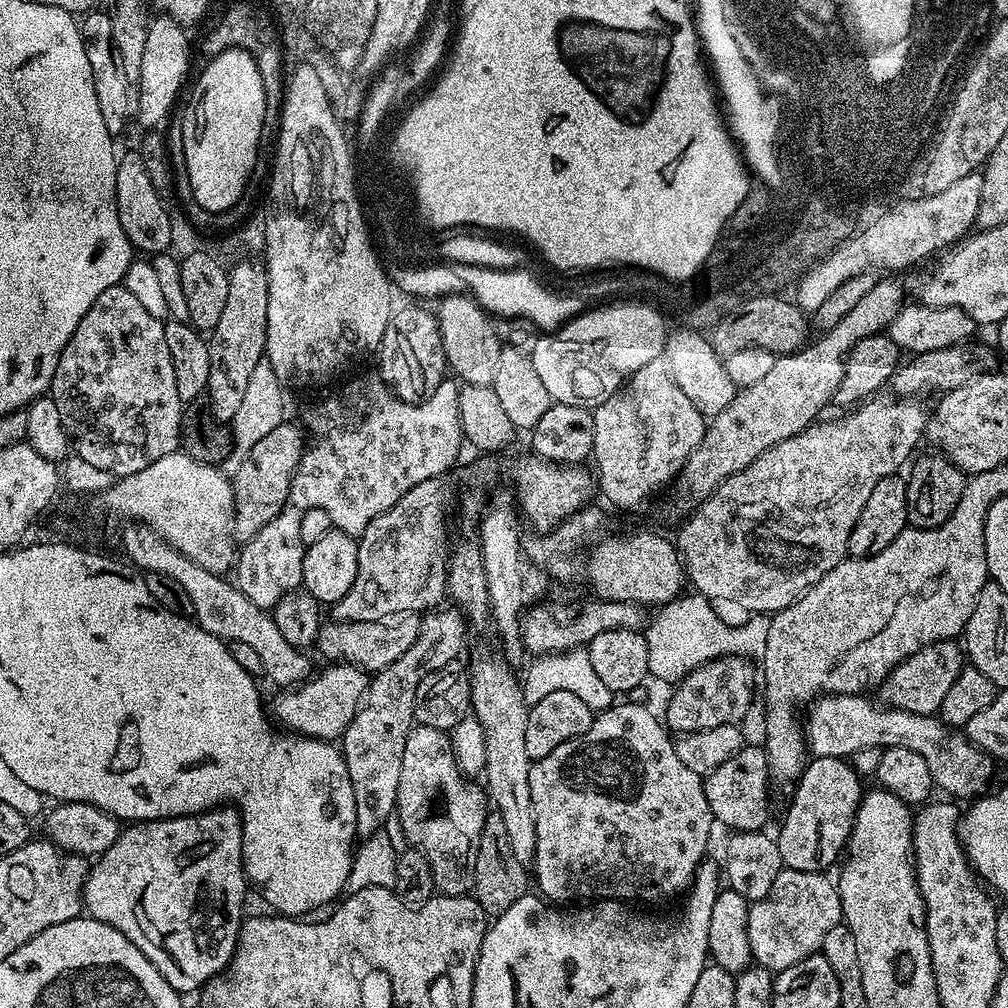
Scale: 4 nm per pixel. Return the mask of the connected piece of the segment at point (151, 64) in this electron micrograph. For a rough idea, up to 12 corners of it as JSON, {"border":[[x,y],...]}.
{"border":[[149,23],[134,112],[156,130],[188,76],[185,25]]}

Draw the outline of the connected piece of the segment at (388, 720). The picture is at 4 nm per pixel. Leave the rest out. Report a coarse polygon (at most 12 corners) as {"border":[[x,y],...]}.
{"border":[[459,608],[369,679],[342,737],[357,837],[395,813],[416,687],[461,659]]}

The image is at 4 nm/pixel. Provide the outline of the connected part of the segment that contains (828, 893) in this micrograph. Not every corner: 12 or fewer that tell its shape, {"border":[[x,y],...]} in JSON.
{"border":[[783,867],[748,909],[752,960],[772,973],[842,923],[836,885]]}

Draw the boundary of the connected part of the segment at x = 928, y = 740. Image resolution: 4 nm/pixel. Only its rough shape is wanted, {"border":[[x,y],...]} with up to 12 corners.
{"border":[[817,696],[802,724],[813,757],[902,746],[937,789],[979,798],[993,757],[936,716]]}

